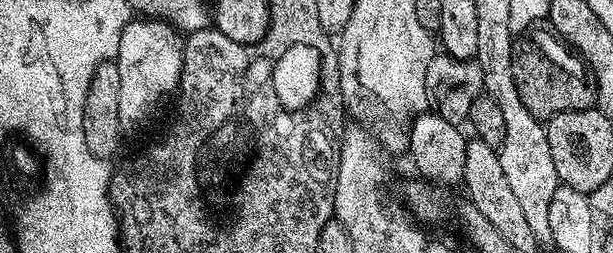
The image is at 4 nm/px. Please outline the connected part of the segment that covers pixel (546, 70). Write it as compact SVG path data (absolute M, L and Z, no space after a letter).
M535 28L514 39L514 86L520 91L520 99L524 99L524 107L539 119L595 108L596 90L586 62L553 32L543 29Z

